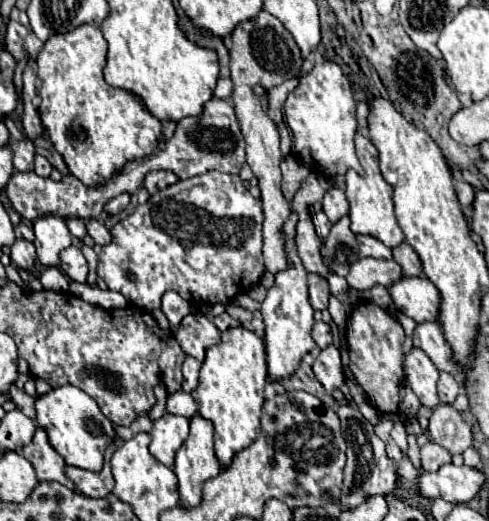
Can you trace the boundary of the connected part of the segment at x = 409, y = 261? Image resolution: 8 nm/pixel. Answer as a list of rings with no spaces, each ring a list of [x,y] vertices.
[[[400,243],[398,247],[392,249],[392,259],[402,267],[402,273],[404,275],[410,275],[410,277],[424,277],[422,273],[422,267],[420,267],[420,259],[418,255],[412,251],[412,247],[408,247],[408,243]]]

